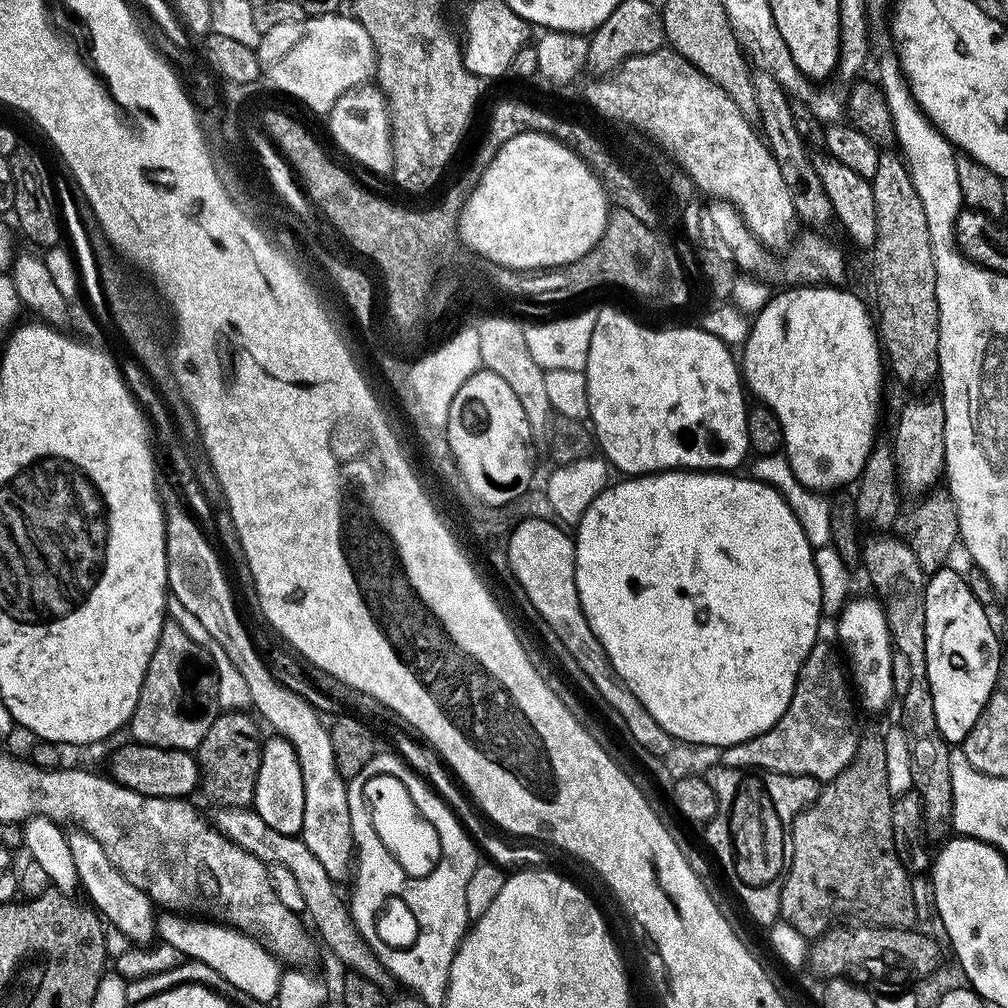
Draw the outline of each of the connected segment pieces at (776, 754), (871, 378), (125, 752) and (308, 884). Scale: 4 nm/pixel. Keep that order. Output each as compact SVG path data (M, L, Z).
M823 642L813 645L797 675L793 697L790 698L786 712L765 733L758 734L757 737L752 737L740 744L725 747L722 752L724 754L723 767L771 772L776 776L782 774L809 776L821 782L833 780L835 776L842 774L842 770L846 770L846 766L856 756L861 733L856 732L856 712L852 709L854 688L850 683L845 661L837 649L836 652L830 645Z
M788 286L785 292L778 291L760 312L754 316L748 329L748 338L742 345L742 380L747 391L757 396L759 403L771 410L777 416L783 432L783 447L786 449L788 465L794 470L798 482L821 494L827 493L827 488L840 488L843 484L851 485L859 481L864 473L864 467L874 447L872 439L876 436L876 423L880 420L880 383L886 376L886 364L882 359L881 340L874 323L873 313L852 292L847 292L844 286Z
M127 742L112 756L107 771L111 779L125 788L143 796L179 800L190 796L201 781L199 761L192 752L178 751L173 748L159 748L149 744Z
M221 808L216 810L213 825L219 829L228 840L242 846L248 853L264 863L284 866L284 870L292 875L298 883L298 890L302 893L304 908L314 922L315 933L319 941L328 946L329 950L344 964L349 971L362 974L369 978L382 990L389 991L394 981L389 972L382 967L380 960L364 942L360 932L351 919L351 911L347 903L342 902L336 888L336 882L322 867L322 862L315 858L304 840L298 836L280 834L270 828L259 814L252 808Z

